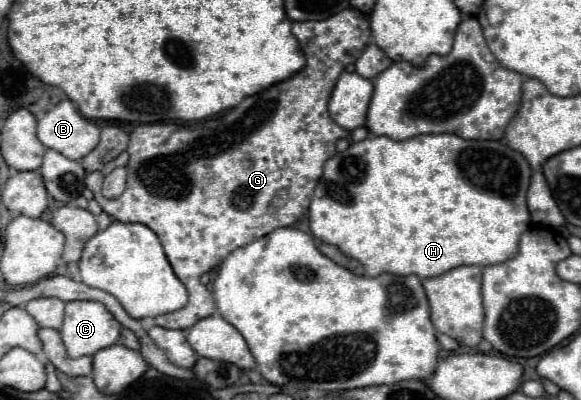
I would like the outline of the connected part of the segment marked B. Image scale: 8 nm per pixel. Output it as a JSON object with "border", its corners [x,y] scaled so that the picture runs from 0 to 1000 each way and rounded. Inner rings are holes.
{"border":[[[107,250],[65,300],[65,350],[79,370],[138,405],[169,365],[172,320],[148,300],[120,250]]]}

